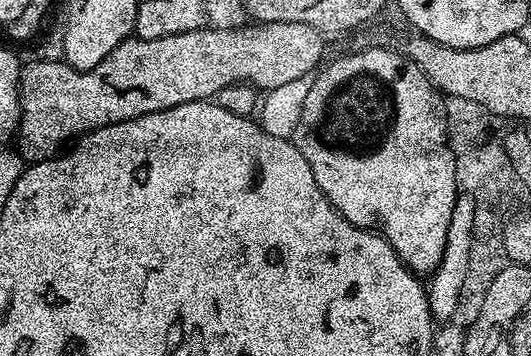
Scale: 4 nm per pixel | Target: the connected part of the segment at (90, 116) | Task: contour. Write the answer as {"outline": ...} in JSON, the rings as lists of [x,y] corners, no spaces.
{"outline":[[[284,21],[274,27],[260,25],[252,31],[216,32],[207,27],[193,33],[177,33],[173,37],[132,37],[121,41],[121,45],[117,45],[117,49],[113,49],[113,53],[109,53],[109,57],[105,57],[101,65],[93,65],[93,69],[88,71],[70,67],[66,61],[32,58],[29,63],[22,64],[19,72],[17,150],[24,164],[40,163],[46,159],[54,159],[68,144],[86,135],[88,131],[129,121],[145,113],[173,109],[173,105],[211,101],[221,89],[234,83],[250,83],[263,93],[272,91],[277,89],[277,85],[285,85],[289,81],[297,81],[297,77],[311,75],[324,62],[323,41],[325,35],[317,29]]]}

